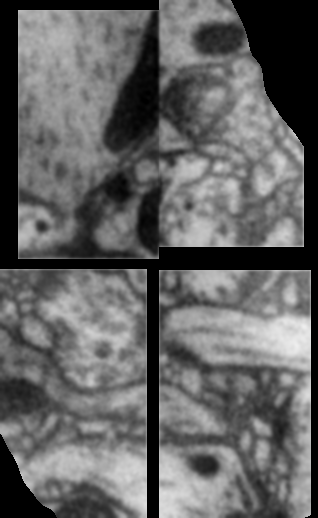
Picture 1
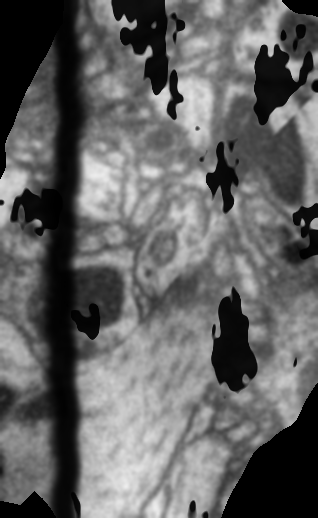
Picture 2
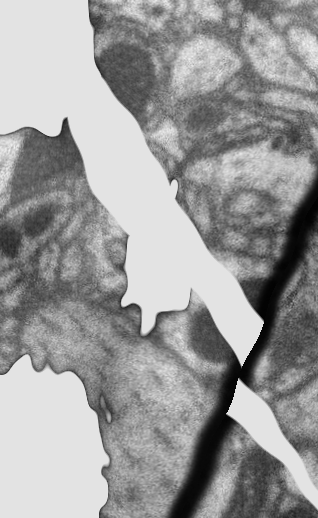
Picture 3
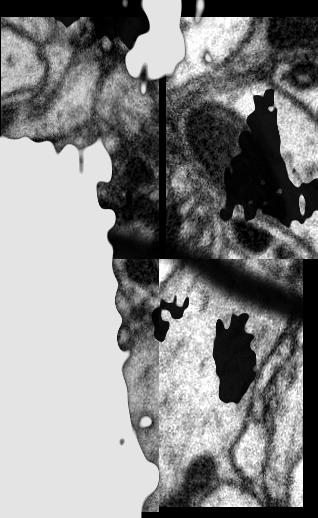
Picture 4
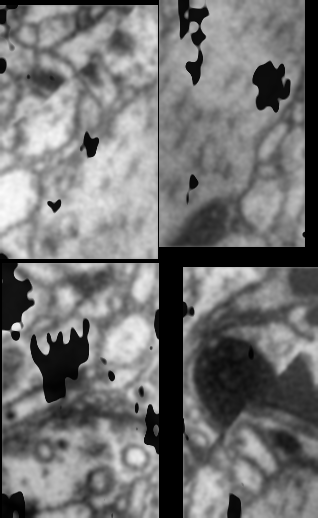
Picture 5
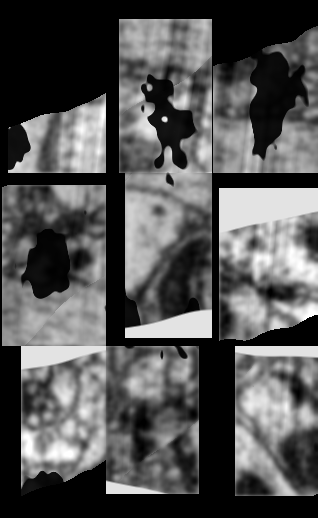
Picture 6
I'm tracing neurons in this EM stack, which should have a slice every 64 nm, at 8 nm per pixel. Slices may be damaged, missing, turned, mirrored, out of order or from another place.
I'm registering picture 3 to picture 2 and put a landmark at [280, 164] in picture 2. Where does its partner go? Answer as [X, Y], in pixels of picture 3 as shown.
[51, 142]

